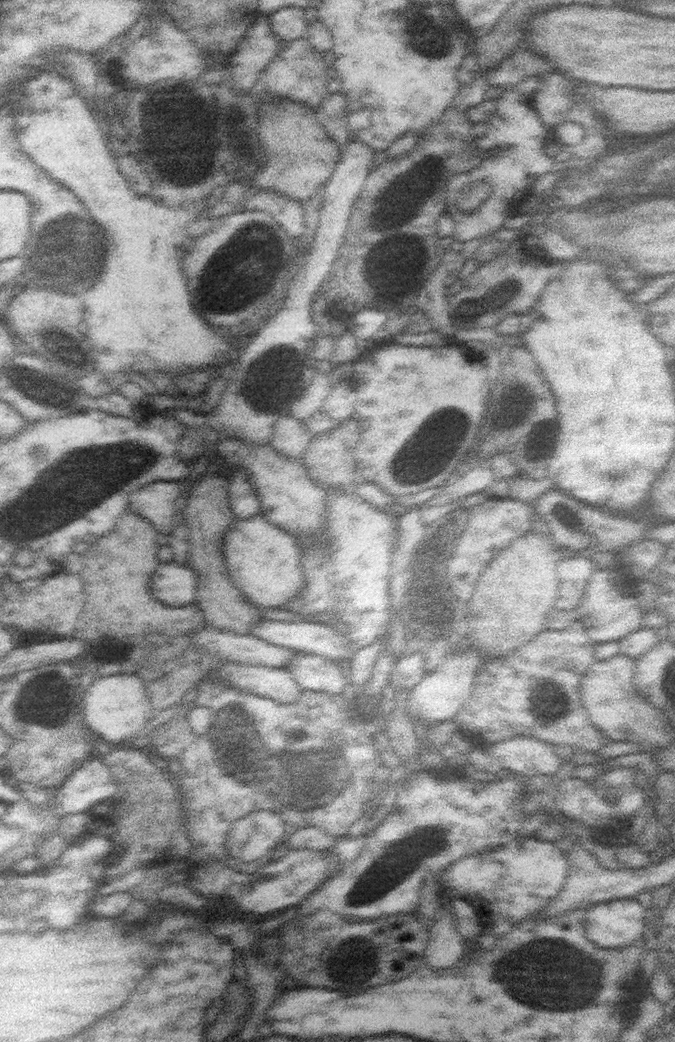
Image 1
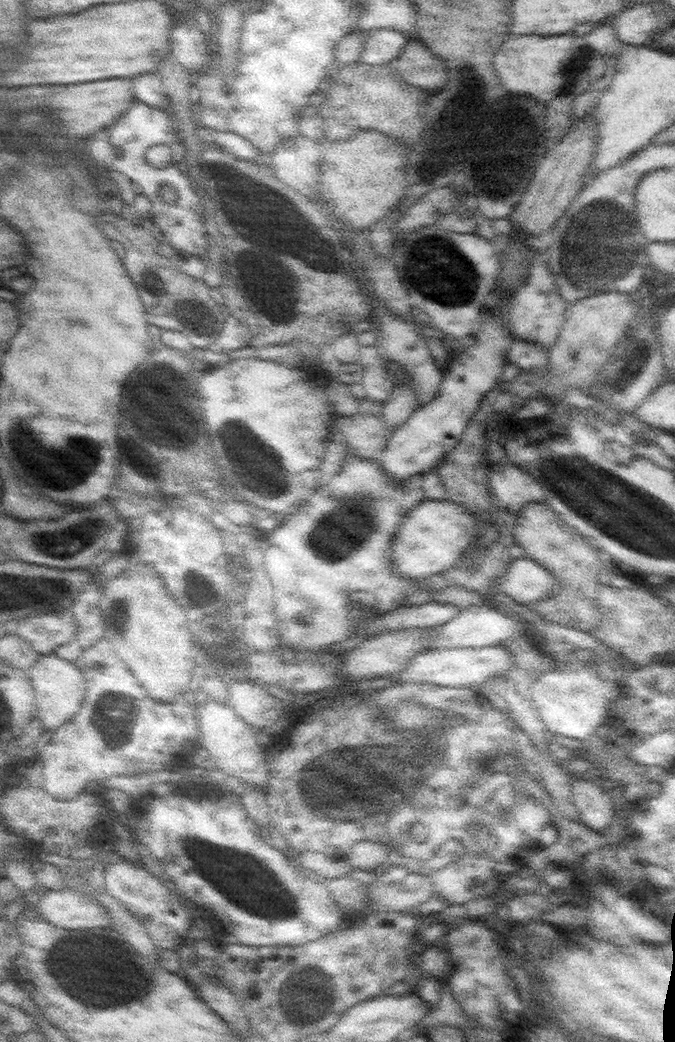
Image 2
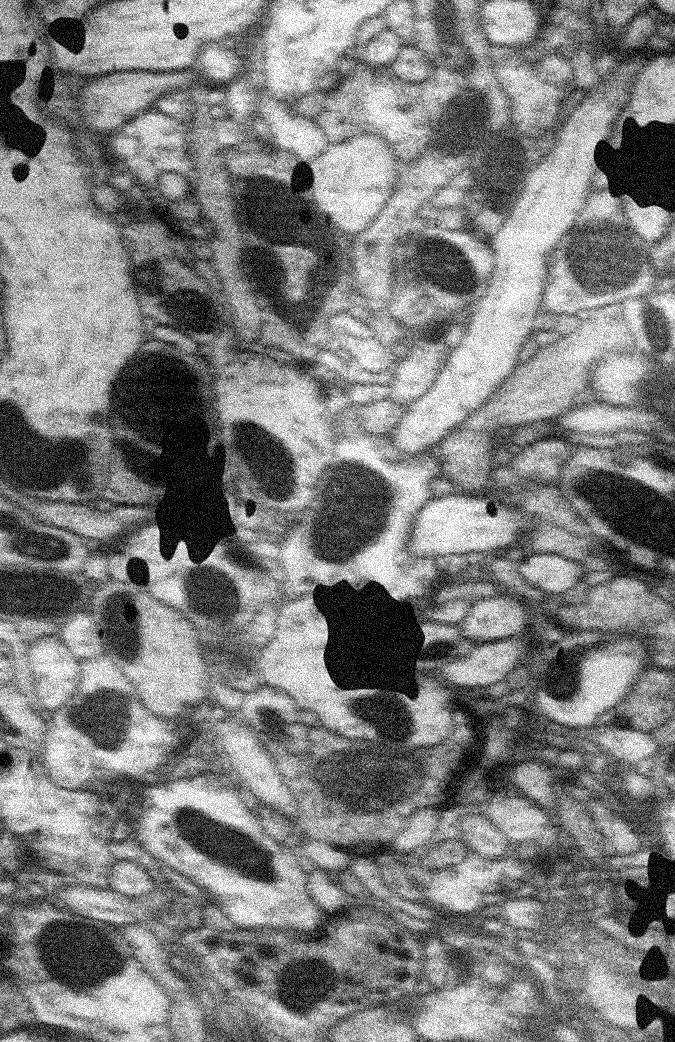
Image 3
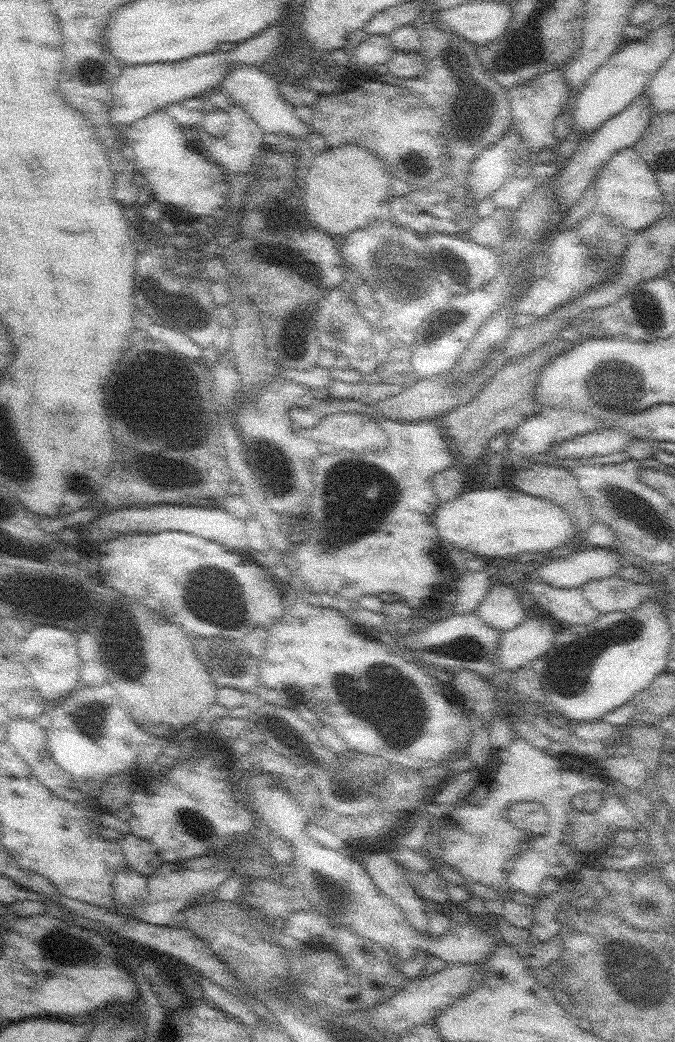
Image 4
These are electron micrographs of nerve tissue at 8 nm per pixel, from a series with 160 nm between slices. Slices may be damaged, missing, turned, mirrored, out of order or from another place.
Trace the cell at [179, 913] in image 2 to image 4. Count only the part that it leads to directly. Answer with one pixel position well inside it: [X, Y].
[131, 887]

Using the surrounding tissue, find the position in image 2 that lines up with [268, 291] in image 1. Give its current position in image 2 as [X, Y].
[413, 292]

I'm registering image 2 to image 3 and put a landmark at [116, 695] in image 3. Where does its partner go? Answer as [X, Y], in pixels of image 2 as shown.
[115, 700]

